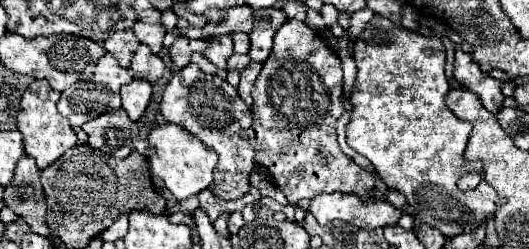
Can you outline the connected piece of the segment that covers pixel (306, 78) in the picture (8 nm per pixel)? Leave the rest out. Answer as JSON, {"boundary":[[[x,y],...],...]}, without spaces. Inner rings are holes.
{"boundary":[[[292,20],[280,26],[280,30],[274,36],[272,54],[266,60],[252,90],[254,124],[246,130],[246,138],[250,138],[258,154],[256,162],[268,170],[274,184],[284,192],[287,200],[312,199],[322,192],[340,192],[354,194],[362,202],[368,202],[370,200],[368,192],[374,188],[374,176],[368,170],[354,164],[340,150],[336,138],[336,122],[344,114],[342,64],[334,50],[326,46],[320,46],[316,50],[316,42],[324,40],[304,22]]]}

